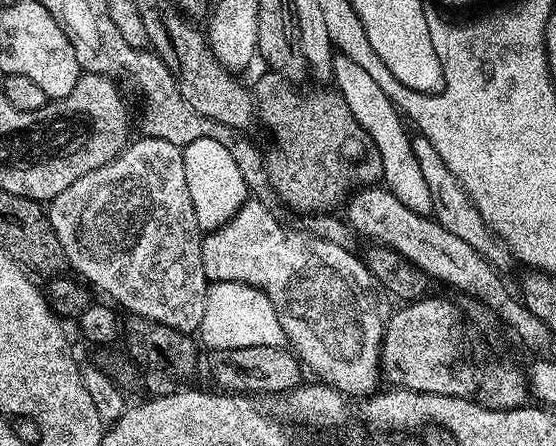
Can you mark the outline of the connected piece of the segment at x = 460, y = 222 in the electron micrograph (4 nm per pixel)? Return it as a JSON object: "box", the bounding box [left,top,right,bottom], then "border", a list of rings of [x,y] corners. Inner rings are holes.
{"box":[413,136,516,272],"border":[[[424,136],[415,137],[413,144],[416,161],[420,163],[420,172],[428,184],[428,192],[432,192],[434,221],[439,222],[444,228],[448,228],[448,232],[456,232],[456,236],[460,236],[460,240],[464,240],[472,248],[476,248],[476,252],[480,252],[480,256],[489,260],[495,270],[506,272],[510,265],[515,265],[516,259],[511,254],[509,246],[490,229],[484,216],[480,216],[480,212],[474,206],[474,201],[466,195],[466,189],[460,184],[458,177],[451,172],[448,164],[444,164],[444,160],[440,160],[440,152],[436,152],[436,148]]]}

